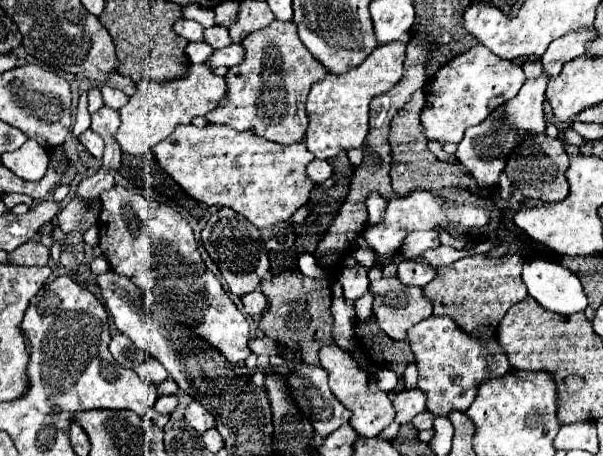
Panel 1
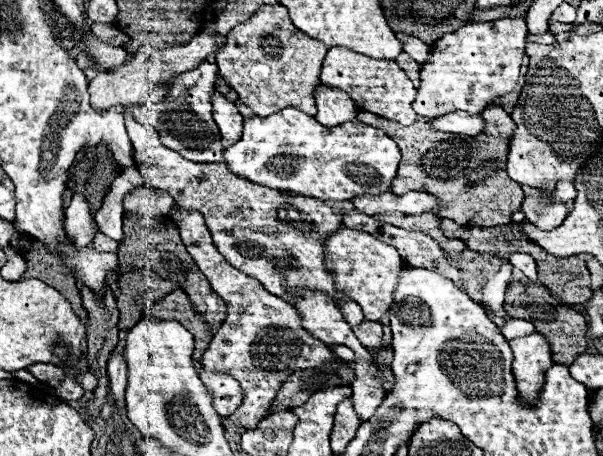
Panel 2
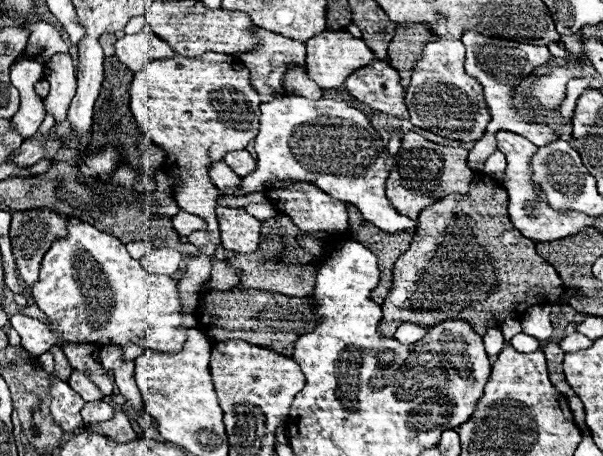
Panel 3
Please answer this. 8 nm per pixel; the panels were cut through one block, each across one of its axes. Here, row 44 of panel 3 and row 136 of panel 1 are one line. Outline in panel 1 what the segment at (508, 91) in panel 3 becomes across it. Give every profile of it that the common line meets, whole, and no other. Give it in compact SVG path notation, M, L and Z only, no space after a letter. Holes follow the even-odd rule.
M548 78L538 80L526 80L520 94L504 104L502 110L492 114L488 120L484 120L478 126L472 126L466 130L464 140L458 144L456 158L460 164L468 168L468 172L474 176L478 186L498 186L500 174L506 166L508 156L528 138L546 134L546 122L544 122L544 90L546 90Z

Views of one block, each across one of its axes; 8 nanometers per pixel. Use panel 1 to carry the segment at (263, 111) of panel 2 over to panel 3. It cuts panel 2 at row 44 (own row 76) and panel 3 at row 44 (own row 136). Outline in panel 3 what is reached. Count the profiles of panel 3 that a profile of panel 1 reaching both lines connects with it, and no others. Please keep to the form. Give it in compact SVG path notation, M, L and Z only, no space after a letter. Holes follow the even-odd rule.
M256 28L256 36L260 38L260 46L254 52L240 54L238 58L250 70L250 84L258 94L276 96L282 92L282 80L288 64L304 64L306 48L302 42L262 28Z

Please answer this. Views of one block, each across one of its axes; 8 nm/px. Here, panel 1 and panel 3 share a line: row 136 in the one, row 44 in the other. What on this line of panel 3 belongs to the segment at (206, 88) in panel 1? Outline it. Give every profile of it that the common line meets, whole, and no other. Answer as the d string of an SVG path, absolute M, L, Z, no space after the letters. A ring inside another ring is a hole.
M144 28L138 34L126 34L126 36L118 38L116 56L132 72L140 72L148 62L170 58L170 56L174 56L174 52L156 34L152 34L148 28Z

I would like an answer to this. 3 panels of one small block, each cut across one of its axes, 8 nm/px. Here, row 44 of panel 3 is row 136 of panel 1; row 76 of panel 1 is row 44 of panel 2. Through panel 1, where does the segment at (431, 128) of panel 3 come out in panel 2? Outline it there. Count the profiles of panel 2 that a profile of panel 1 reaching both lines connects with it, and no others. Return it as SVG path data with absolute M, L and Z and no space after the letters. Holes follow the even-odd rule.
M504 18L494 22L472 22L456 32L448 32L430 46L430 58L420 70L418 94L412 108L418 116L438 118L464 110L480 114L494 98L514 90L526 48L526 20Z

